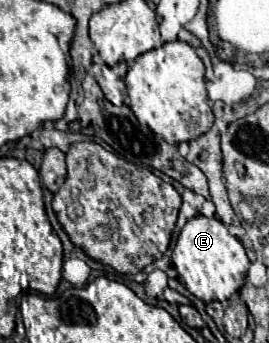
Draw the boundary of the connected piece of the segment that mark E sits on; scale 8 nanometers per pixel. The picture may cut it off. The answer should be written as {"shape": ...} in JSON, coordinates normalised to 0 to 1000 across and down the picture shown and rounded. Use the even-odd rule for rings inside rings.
{"shape":[[[729,627],[684,656],[662,685],[654,720],[639,732],[639,773],[714,860],[766,883],[796,872],[833,883],[907,831],[929,761],[892,697],[855,685],[848,662],[818,650],[818,638]]]}

